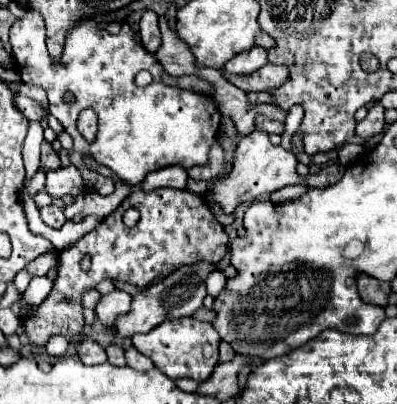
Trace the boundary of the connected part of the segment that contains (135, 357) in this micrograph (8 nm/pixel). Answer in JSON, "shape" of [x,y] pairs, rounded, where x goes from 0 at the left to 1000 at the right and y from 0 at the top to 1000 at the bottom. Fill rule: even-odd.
{"shape":[[[322,861],[322,866],[317,866],[317,896],[322,896],[322,906],[332,906],[338,916],[358,916],[358,921],[388,911],[388,901],[383,901],[363,876],[353,876],[343,861]]]}

